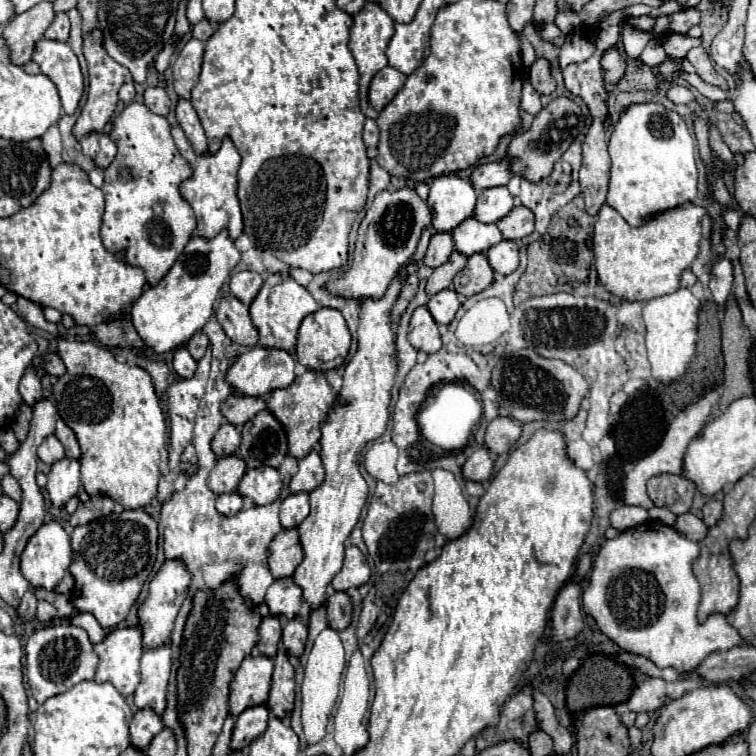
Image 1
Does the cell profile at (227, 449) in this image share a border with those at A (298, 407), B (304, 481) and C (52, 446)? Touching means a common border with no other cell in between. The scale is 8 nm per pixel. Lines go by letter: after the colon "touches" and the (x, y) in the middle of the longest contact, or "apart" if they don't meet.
A: apart
B: apart
C: apart

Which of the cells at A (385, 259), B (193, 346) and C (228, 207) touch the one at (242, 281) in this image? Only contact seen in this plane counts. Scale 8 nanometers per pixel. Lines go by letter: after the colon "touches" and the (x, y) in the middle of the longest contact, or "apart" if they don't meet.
A: apart
B: apart
C: apart

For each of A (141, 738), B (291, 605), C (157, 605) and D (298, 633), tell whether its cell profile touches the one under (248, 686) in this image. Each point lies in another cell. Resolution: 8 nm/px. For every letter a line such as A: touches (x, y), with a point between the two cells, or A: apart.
A: apart
B: apart
C: apart
D: apart

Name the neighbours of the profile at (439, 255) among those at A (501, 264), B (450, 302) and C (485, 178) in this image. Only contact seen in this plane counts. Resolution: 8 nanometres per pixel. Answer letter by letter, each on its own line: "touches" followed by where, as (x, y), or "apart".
A: apart
B: apart
C: apart

